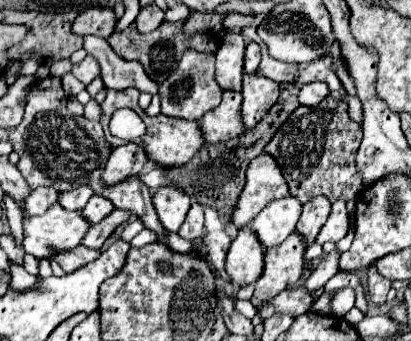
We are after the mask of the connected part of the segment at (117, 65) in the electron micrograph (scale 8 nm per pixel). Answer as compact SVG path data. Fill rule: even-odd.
M84 37L84 49L94 55L102 67L102 81L106 89L124 91L128 87L136 87L140 93L158 93L158 83L154 83L142 71L142 65L136 61L122 61L100 37Z

